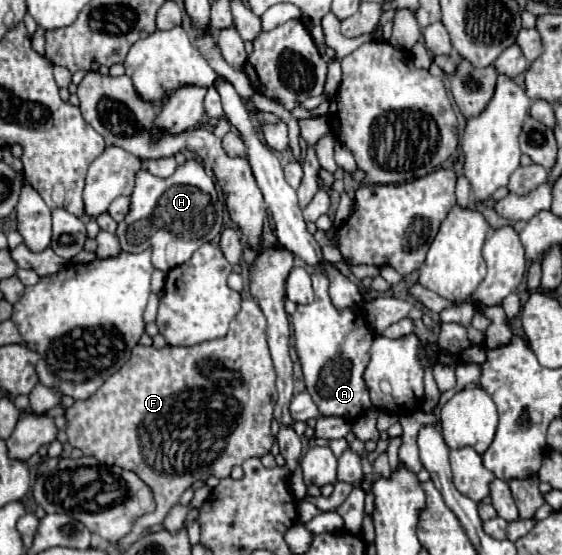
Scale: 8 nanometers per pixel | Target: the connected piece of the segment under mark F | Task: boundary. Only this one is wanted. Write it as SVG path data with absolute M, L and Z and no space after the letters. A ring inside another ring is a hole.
M243 300L241 312L231 322L225 338L189 348L165 346L161 350L137 344L129 364L109 376L93 396L75 400L75 404L65 410L67 442L73 448L79 448L85 456L95 458L101 464L117 464L123 470L135 472L153 490L157 510L137 520L137 526L133 528L135 534L143 534L149 526L159 526L193 482L205 482L209 476L227 478L233 466L243 464L253 456L261 458L271 450L271 416L277 402L277 390L265 328L267 322L257 302ZM203 404L209 410L199 410Z

